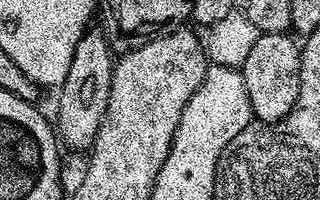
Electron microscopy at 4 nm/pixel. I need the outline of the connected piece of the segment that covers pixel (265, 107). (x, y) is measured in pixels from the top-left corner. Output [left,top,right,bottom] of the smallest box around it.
[242,33,300,123]

